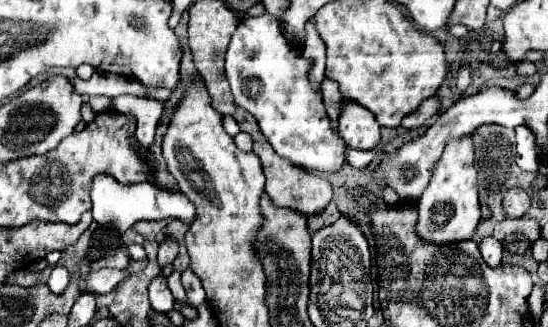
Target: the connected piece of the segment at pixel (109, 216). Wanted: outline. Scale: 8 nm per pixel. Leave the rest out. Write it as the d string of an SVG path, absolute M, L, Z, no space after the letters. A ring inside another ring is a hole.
M98 173L92 179L90 197L92 197L94 221L100 227L108 227L108 229L118 231L118 235L124 235L138 221L170 221L170 219L176 219L176 221L190 227L192 221L196 219L196 205L180 189L160 187L152 181L120 183L118 179L114 179L108 173Z

